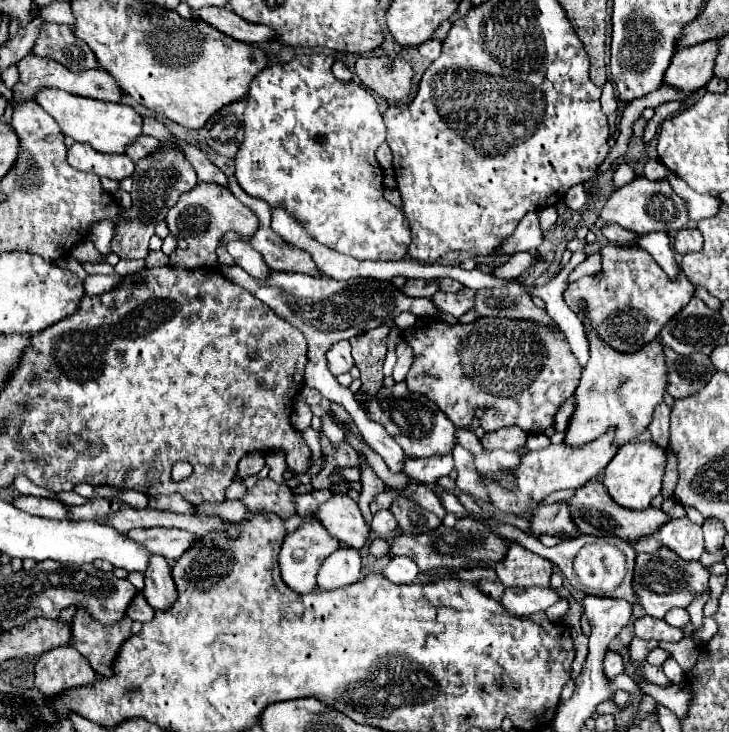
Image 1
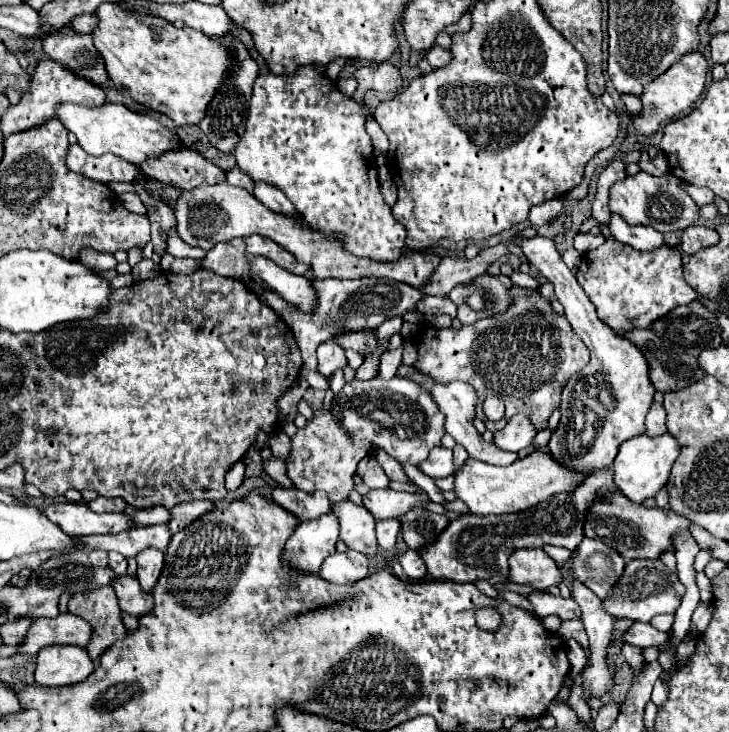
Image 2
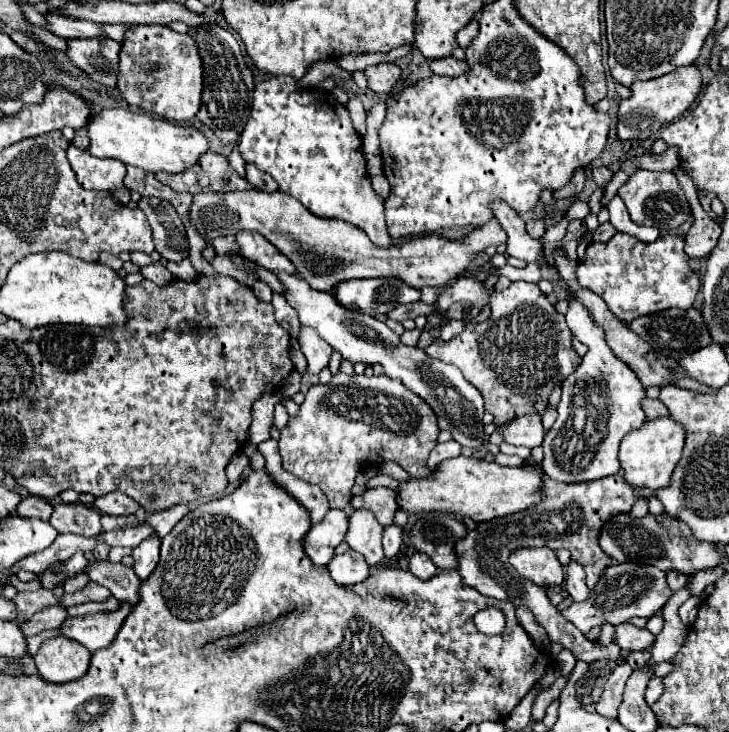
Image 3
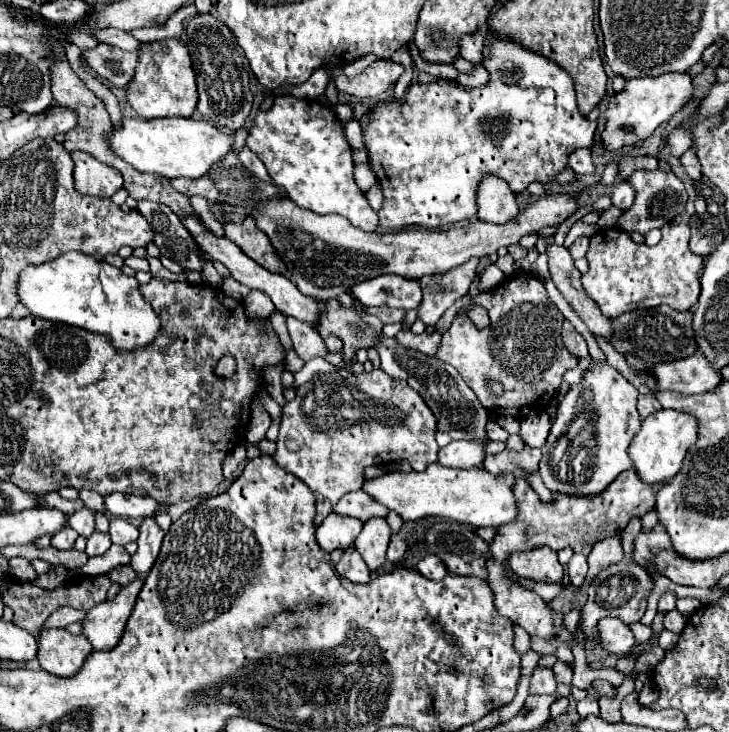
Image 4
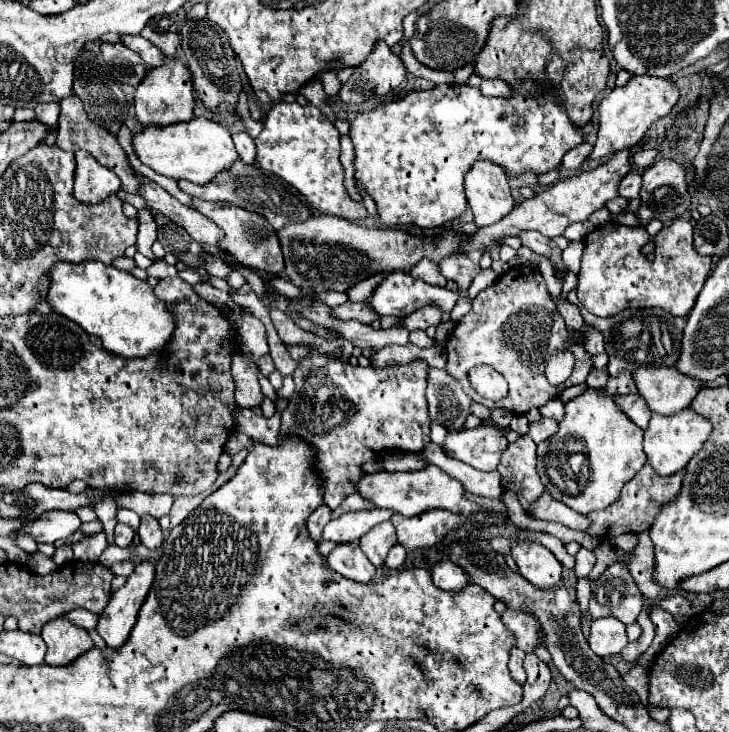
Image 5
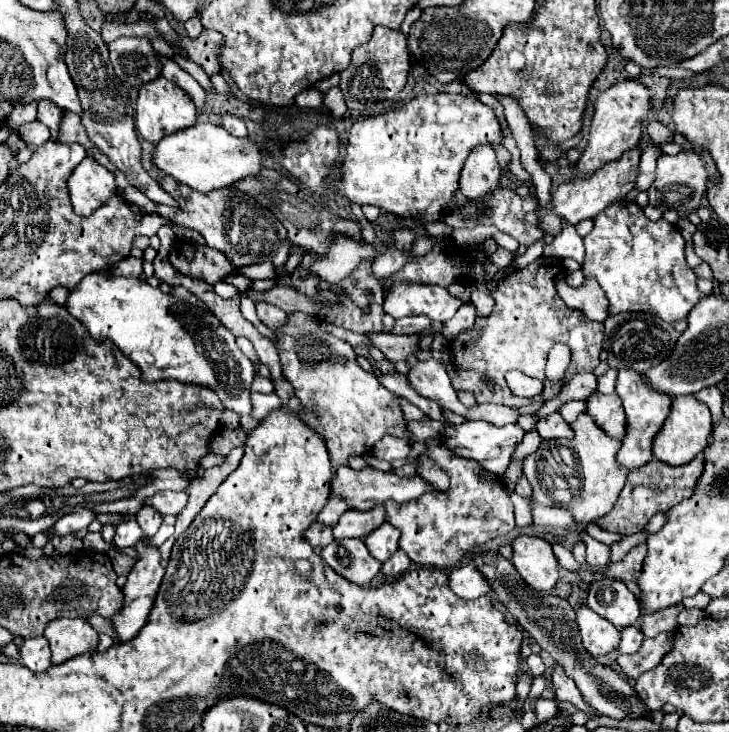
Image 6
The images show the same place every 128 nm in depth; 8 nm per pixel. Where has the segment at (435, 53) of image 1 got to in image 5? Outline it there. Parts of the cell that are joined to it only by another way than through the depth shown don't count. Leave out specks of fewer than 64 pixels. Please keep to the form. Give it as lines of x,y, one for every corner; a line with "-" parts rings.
482,80
480,84
480,92
484,96
492,96
492,98
504,98
504,100
510,100
514,94
512,94
512,88
508,84
504,84
504,80

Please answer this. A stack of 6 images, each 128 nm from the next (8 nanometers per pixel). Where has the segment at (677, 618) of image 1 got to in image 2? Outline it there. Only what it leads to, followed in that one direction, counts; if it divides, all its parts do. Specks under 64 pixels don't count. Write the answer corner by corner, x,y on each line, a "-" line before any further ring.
658,614
650,620
650,624
660,630
660,632
670,632
672,624
674,624
674,614

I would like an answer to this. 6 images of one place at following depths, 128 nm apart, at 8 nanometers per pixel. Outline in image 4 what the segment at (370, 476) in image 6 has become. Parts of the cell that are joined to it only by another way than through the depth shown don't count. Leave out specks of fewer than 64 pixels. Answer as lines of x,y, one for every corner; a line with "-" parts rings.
430,464
424,472
388,472
384,476
366,480
362,489
388,510
396,510
404,522
420,520
426,516
442,516
470,526
500,528
516,520
516,502
512,494
514,478
492,476
488,470
456,470
442,464

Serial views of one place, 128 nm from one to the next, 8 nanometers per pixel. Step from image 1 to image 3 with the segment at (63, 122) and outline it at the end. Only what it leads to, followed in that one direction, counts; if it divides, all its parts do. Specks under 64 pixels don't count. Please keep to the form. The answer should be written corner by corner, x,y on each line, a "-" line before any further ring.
104,108
94,120
86,124
86,128
92,142
92,156
116,158
124,164
132,164
148,172
180,174
198,164
200,156
208,152
208,138
198,128
172,124
148,114
134,114
126,108

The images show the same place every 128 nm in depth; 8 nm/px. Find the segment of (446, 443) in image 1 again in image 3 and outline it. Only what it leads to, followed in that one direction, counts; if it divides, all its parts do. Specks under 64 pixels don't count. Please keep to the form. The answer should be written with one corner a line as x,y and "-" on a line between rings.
338,372
332,376
328,384
316,384
310,386
306,392
306,400
300,404
300,410
296,416
288,420
288,424
282,428
280,434
280,454
282,454
282,468
310,484
316,484
322,488
322,492
330,500
330,508
348,510
350,490
354,486
356,474
362,466
368,464
384,464
388,460
400,464
410,476
424,478
430,476
430,468
426,466
426,460
430,452
436,448
438,438
438,424
436,414
424,400
420,400
414,392
408,392
398,380
388,380
388,376
346,376

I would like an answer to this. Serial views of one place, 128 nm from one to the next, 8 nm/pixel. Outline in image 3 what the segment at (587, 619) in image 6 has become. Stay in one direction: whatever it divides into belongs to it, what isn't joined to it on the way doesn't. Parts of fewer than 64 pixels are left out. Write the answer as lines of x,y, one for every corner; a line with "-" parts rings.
624,622
616,626
614,642
624,650
644,650
654,642
654,636
646,628
636,628

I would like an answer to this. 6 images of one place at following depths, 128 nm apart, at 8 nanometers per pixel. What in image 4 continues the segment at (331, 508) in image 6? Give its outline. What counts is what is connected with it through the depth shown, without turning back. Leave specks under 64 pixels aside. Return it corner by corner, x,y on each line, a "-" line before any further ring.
358,490
358,492
348,492
334,506
334,512
342,514
342,516
352,516
352,518
358,518
358,520
366,522
372,516
386,516
388,508
384,508
382,504
378,504
376,500
372,500
366,492

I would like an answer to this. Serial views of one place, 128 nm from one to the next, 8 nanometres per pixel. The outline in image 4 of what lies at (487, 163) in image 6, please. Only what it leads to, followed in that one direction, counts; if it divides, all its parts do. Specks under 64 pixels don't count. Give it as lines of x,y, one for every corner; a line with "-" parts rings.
484,176
478,184
478,220
482,222
494,222
494,224
506,224
516,216
518,202
516,194
510,190
506,180
498,176

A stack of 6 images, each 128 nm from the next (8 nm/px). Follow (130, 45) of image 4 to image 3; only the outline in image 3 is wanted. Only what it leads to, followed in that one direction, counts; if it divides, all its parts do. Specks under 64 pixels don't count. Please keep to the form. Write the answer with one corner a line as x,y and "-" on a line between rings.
48,12
48,30
62,36
62,38
102,38
106,36
100,24
84,22
84,20
72,20
66,16
60,16
58,12

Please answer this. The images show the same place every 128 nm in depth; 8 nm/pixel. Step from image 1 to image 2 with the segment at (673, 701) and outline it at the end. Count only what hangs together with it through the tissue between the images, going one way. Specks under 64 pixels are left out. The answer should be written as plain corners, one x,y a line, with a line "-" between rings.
622,644
622,654
626,656
626,662
634,668
634,674
644,666
644,660
642,660
642,650
638,648
632,648
630,644

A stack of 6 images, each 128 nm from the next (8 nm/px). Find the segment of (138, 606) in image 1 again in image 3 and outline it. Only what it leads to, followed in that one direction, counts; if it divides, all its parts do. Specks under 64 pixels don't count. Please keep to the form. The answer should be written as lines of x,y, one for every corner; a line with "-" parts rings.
92,560
92,562
88,562
86,574
92,582
104,584
112,592
112,596
118,598
120,602
136,604
140,578
134,574
132,568
126,568
122,564
110,562
110,560
106,560
106,562

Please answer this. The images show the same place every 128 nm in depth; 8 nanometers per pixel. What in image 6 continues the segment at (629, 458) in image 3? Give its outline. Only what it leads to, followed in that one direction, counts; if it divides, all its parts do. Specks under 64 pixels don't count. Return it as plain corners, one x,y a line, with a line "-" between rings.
686,394
686,396
676,396
672,400
672,410
660,430
660,436
654,440
654,456
666,464
682,466
688,464
694,456
698,456
704,446
708,444
710,436
710,410
704,402
700,402
696,396

